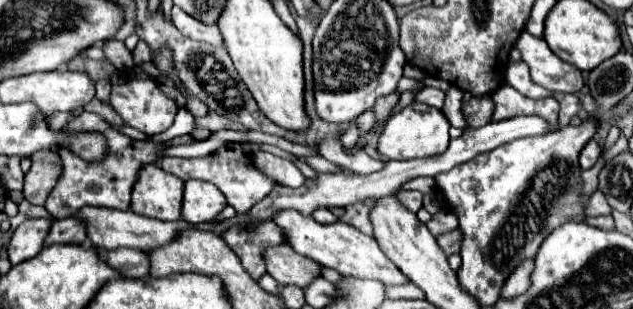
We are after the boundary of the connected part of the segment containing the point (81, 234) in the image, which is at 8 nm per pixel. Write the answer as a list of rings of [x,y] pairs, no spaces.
[[[71,216],[69,220],[55,220],[45,244],[85,244],[85,228],[85,222],[77,216]]]

